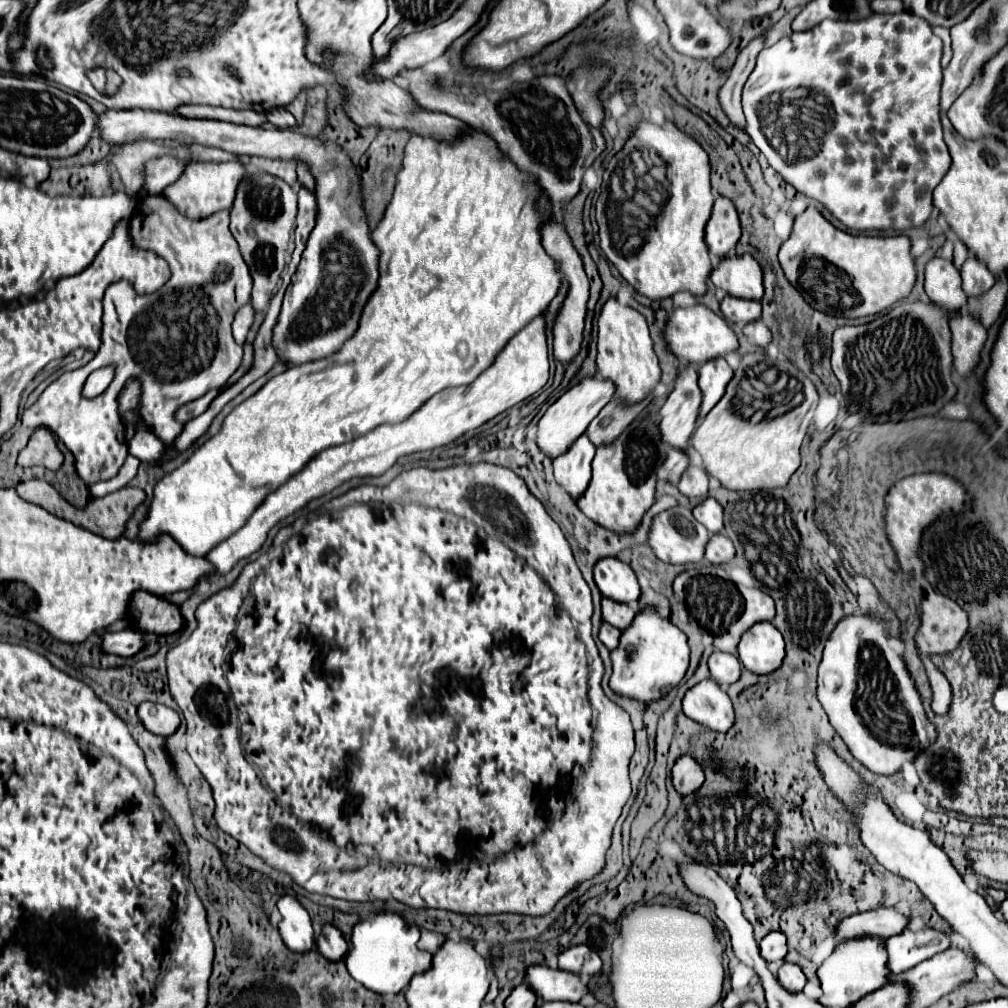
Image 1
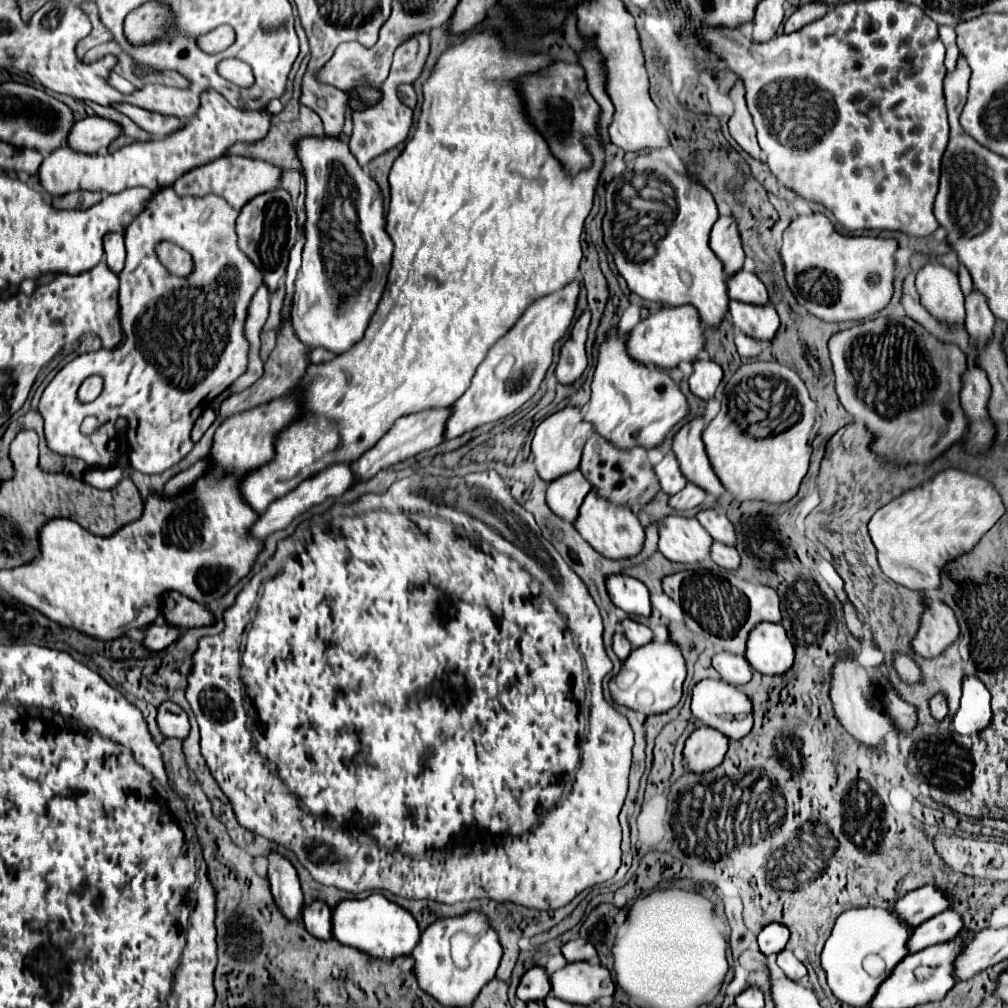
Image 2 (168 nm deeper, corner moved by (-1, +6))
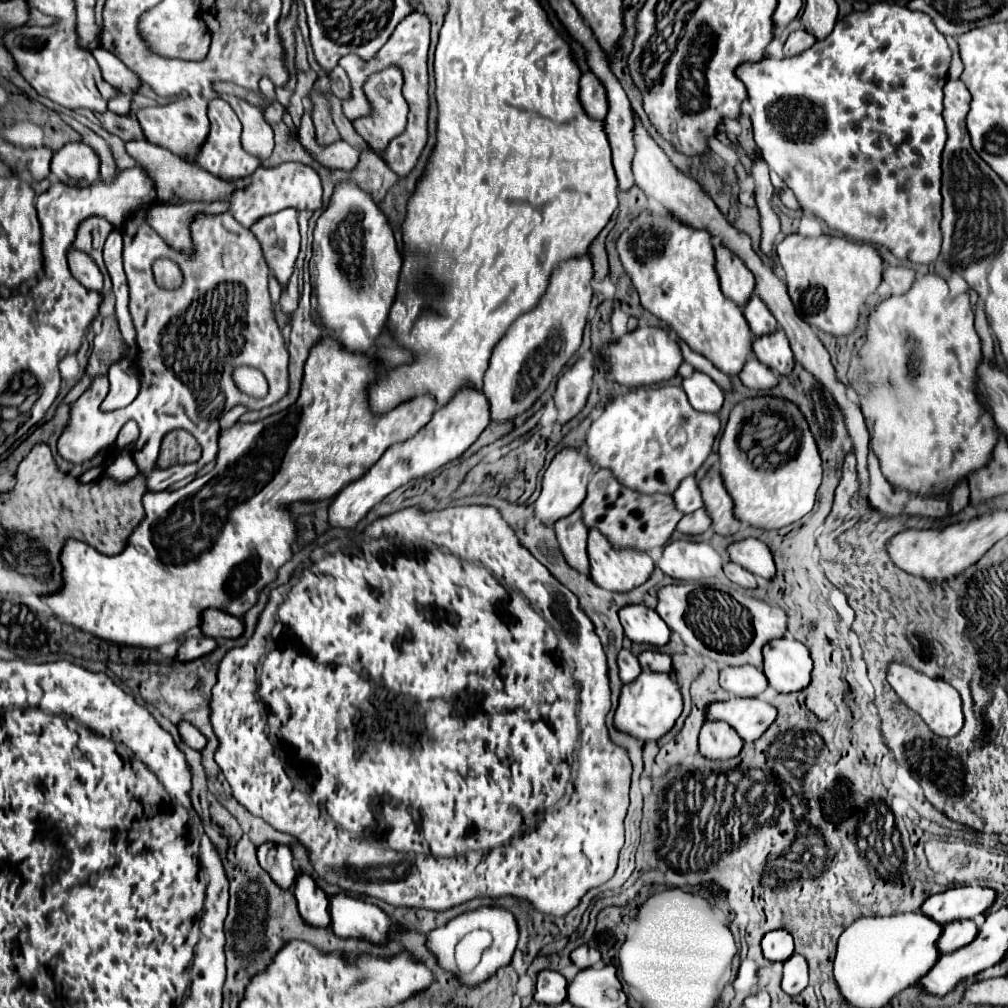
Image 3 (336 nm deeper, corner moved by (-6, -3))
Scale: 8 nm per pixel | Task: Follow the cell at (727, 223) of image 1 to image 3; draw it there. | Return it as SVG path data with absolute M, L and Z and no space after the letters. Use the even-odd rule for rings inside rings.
M720 245L716 247L716 273L724 297L744 309L754 295L754 275L732 251L726 251L726 247Z

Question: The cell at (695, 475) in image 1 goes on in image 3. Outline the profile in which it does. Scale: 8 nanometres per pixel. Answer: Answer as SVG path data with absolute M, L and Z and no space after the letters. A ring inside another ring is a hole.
M698 509L682 517L682 521L678 523L678 531L682 535L702 535L704 531L710 529L710 525L712 525L712 519L708 517L708 513L704 509Z

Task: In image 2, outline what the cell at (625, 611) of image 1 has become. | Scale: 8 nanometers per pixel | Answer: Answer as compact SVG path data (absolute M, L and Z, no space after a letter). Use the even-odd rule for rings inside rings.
M625 616L619 624L621 624L621 628L623 628L623 632L629 638L629 642L631 642L633 648L637 648L637 646L649 642L649 638L653 638L653 632L647 626L643 626L641 622L631 620L629 616Z

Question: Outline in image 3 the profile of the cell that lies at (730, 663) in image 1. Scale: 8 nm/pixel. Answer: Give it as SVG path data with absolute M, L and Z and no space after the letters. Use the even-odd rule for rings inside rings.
M754 665L724 667L720 671L720 687L734 697L758 697L766 691L768 679L764 671Z

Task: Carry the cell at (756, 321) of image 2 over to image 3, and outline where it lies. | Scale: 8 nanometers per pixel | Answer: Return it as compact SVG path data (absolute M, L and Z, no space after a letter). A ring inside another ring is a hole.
M782 329L762 337L762 339L754 339L754 355L758 357L760 363L764 363L768 369L776 371L778 375L790 375L792 367L794 367L794 359L792 359L792 351L790 351L790 343L786 339L786 335L782 335Z

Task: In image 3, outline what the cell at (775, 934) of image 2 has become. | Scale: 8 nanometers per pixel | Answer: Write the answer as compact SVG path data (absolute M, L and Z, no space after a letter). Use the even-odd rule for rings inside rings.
M770 931L762 939L764 957L770 961L786 961L794 953L792 935L788 931Z

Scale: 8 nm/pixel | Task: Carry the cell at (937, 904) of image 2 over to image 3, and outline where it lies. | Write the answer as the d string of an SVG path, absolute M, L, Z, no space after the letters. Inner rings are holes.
M980 885L956 887L926 899L926 903L922 905L922 913L946 925L950 921L974 919L978 915L986 915L986 911L990 911L994 901L996 901L996 891L990 887L980 887Z

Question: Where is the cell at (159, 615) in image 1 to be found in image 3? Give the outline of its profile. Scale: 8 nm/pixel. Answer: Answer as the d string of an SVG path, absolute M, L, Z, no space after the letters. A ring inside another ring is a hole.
M210 609L202 615L202 633L214 639L238 639L244 633L244 621L226 611Z

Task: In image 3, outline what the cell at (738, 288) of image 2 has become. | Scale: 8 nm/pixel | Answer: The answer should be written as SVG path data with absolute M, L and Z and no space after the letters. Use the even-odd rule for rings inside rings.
M756 295L750 299L750 303L746 305L744 317L754 333L754 337L762 337L762 335L770 335L776 331L776 319L774 315L770 315L768 307L762 303L762 299L758 299Z

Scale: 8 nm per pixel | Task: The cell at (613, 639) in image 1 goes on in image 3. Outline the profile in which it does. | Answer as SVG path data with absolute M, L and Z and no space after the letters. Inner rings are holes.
M622 649L618 653L618 675L620 675L620 681L626 685L630 681L634 681L638 675L640 675L640 663L638 659L628 651L628 649Z

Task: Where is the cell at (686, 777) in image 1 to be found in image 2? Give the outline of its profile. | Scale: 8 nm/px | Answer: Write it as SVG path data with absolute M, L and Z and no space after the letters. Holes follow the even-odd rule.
M709 726L697 728L685 742L683 758L687 760L687 770L693 774L703 774L721 764L727 752L729 738L719 730Z

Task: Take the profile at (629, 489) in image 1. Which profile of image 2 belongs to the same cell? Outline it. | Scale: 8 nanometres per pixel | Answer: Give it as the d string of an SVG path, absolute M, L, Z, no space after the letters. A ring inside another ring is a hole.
M591 490L581 508L579 508L579 516L575 520L575 526L579 530L579 534L595 546L597 552L605 554L607 558L627 558L627 556L635 556L639 554L639 550L643 548L645 542L645 530L637 518L637 514L631 510L629 504L617 504L611 502L603 496L597 494L597 490Z

